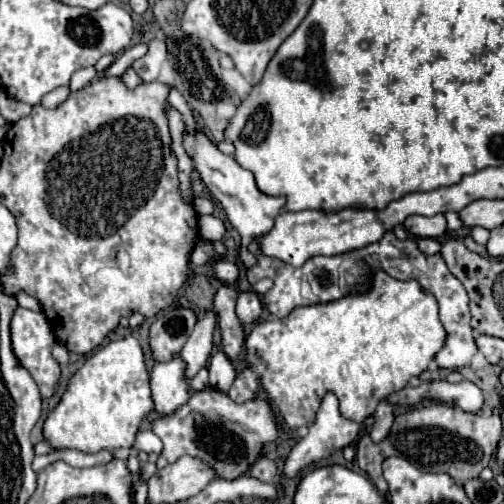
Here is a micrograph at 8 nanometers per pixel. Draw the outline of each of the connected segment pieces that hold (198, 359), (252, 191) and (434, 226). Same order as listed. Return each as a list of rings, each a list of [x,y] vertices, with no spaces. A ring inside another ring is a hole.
[[[206,311],[204,315],[200,315],[190,339],[186,341],[186,345],[182,349],[182,359],[186,361],[186,377],[188,379],[192,379],[202,367],[208,365],[208,359],[214,349],[214,343],[212,343],[214,325],[216,325],[214,311]]]
[[[184,133],[184,149],[192,157],[210,195],[220,201],[224,211],[228,211],[230,225],[240,233],[240,259],[242,264],[249,269],[256,264],[255,256],[247,249],[249,243],[254,237],[264,235],[274,227],[274,219],[284,209],[286,199],[284,197],[270,197],[270,195],[264,195],[262,191],[258,191],[254,175],[248,169],[240,167],[230,155],[220,153],[218,147],[204,133],[196,133],[196,135]]]
[[[410,215],[404,221],[404,227],[414,237],[438,239],[438,237],[442,237],[446,233],[446,219],[444,219],[444,215],[432,215],[432,217]]]

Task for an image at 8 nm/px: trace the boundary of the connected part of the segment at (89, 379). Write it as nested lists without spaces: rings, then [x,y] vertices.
[[[126,335],[108,345],[100,347],[94,355],[86,359],[82,369],[68,383],[68,391],[64,393],[62,401],[56,409],[48,415],[44,423],[44,437],[54,449],[78,449],[84,453],[98,453],[102,449],[116,449],[116,447],[132,447],[134,435],[138,433],[142,421],[154,411],[154,401],[150,393],[148,371],[144,363],[144,353],[136,337]]]

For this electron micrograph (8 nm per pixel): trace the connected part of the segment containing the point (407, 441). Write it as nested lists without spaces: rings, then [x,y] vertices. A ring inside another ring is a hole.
[[[432,401],[428,405],[416,405],[410,411],[396,415],[394,425],[384,441],[374,443],[368,435],[364,435],[356,445],[356,461],[358,467],[364,473],[368,473],[368,477],[374,481],[378,489],[382,489],[382,461],[392,455],[412,461],[420,471],[448,473],[458,485],[464,485],[468,479],[478,477],[480,471],[490,465],[500,435],[502,435],[500,415],[494,413],[472,415],[464,413],[458,407]]]

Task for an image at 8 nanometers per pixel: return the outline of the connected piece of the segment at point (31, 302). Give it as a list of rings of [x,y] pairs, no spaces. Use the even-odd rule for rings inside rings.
[[[18,291],[14,297],[16,297],[16,301],[18,301],[18,305],[20,305],[20,307],[24,307],[24,309],[30,309],[30,311],[42,311],[40,303],[38,303],[34,297],[26,295],[24,291]]]

